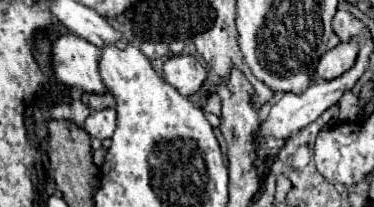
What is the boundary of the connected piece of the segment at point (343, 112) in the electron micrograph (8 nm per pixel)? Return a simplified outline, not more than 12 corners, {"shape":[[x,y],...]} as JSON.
{"shape":[[348,90],[338,100],[340,120],[354,122],[358,96]]}

